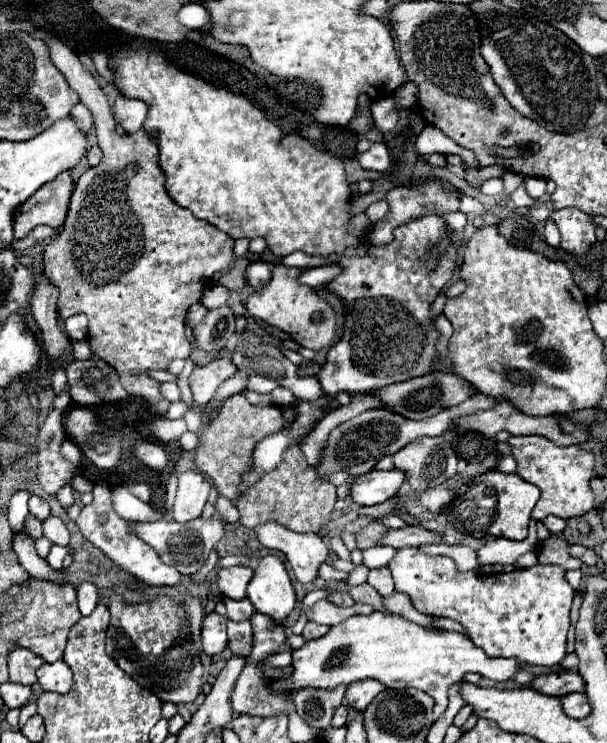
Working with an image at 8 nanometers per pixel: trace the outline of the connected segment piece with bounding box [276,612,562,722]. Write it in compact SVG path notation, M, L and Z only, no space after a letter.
M374 612L370 616L352 616L346 622L332 626L328 630L326 636L318 638L318 640L310 640L306 642L302 648L292 652L292 678L286 684L276 682L276 690L280 692L290 692L292 688L304 688L304 686L312 686L312 688L336 688L340 684L348 686L352 682L358 680L366 680L366 678L374 678L384 682L386 688L418 688L426 694L430 694L434 698L433 718L434 722L442 715L448 706L448 688L452 684L462 682L462 678L468 672L478 672L484 678L490 678L494 682L506 682L512 680L518 672L528 670L534 676L542 674L542 672L558 672L562 670L560 666L552 666L550 670L546 668L536 668L536 666L522 666L522 662L518 662L516 658L490 658L484 654L484 650L478 650L478 646L474 646L470 642L468 636L464 636L462 632L452 632L452 630L432 630L426 626L420 626L416 622L406 620L400 614L394 612Z

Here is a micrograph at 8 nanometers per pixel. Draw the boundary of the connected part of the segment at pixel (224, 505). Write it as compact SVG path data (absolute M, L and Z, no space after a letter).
M223 496L217 499L217 513L228 523L236 523L239 519L239 513L233 504Z

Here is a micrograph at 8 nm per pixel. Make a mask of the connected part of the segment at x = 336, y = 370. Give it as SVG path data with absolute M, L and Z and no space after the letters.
M426 216L396 228L394 240L390 244L382 248L370 246L370 254L364 258L340 258L344 272L334 278L328 288L346 302L348 320L344 326L344 338L340 338L340 342L330 348L328 360L318 372L318 380L326 392L326 398L318 402L304 402L286 388L276 388L272 392L276 402L294 402L298 416L290 428L284 428L256 444L254 470L244 476L244 486L258 482L264 472L276 468L284 450L290 444L298 444L312 430L312 426L324 416L322 408L328 406L338 392L370 392L394 382L404 382L428 374L432 366L430 362L436 356L438 340L434 318L428 310L436 294L450 282L454 274L458 246L452 244L448 248L434 272L430 272L422 260L424 252L436 246L444 230L446 222L440 216Z

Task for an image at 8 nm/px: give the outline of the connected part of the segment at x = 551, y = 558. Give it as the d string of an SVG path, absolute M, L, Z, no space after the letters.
M548 536L546 540L542 540L542 544L538 546L538 562L540 564L558 564L564 570L578 570L582 566L582 562L574 556L570 556L568 552L570 544L560 538L560 536Z

